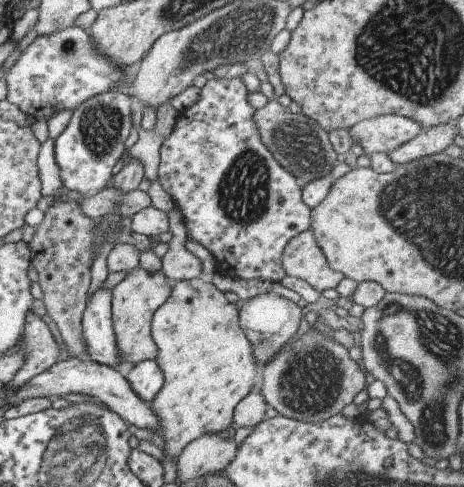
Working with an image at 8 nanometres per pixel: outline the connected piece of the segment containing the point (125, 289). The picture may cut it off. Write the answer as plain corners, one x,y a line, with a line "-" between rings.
141,266
128,269
123,280
111,288
111,325
115,332
115,343
119,347
119,363
131,363
133,366
155,359
157,348
151,339
150,323
155,309
166,301
171,292
162,270
155,273
143,270

